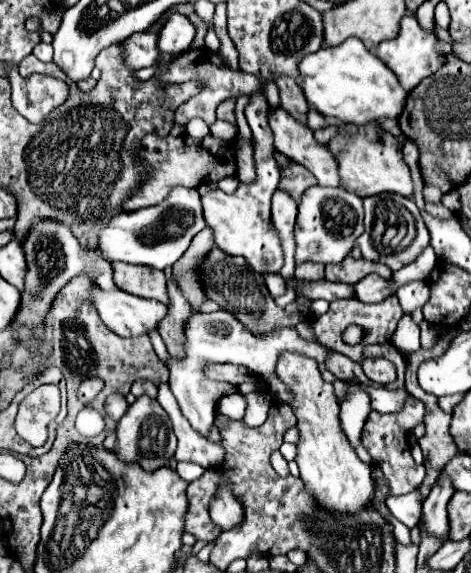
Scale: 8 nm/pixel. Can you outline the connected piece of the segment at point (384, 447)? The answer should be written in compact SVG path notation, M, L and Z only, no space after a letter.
M410 397L408 403L404 405L404 409L400 413L390 413L390 415L380 415L378 411L370 413L368 423L364 425L364 433L362 433L362 445L364 449L370 453L372 457L372 465L376 469L382 471L384 479L388 481L388 495L404 495L408 491L412 491L414 487L418 487L424 477L426 477L426 469L422 465L416 465L412 455L410 455L410 447L406 445L406 437L408 433L422 423L426 417L426 407L422 401Z

